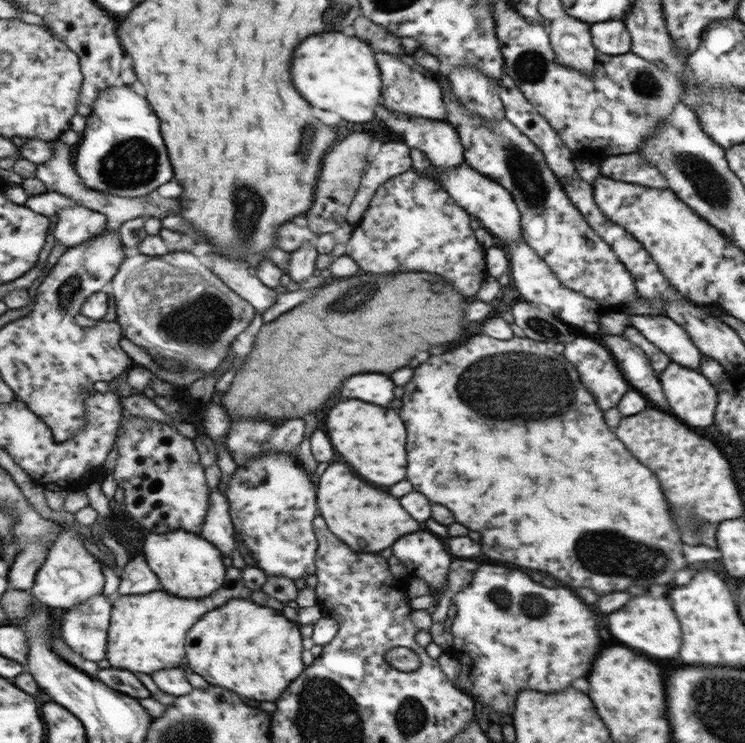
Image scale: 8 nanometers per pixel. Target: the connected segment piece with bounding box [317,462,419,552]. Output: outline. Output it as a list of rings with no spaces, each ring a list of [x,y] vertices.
[[[329,464],[317,482],[319,490],[319,516],[327,518],[327,526],[359,552],[379,552],[393,544],[399,536],[417,530],[417,522],[399,506],[397,498],[375,490],[361,482],[345,464]]]

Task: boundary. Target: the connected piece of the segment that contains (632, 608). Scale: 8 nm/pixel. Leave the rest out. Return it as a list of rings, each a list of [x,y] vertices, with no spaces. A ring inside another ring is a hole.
[[[651,596],[631,598],[621,610],[607,616],[607,630],[623,646],[635,648],[637,652],[653,658],[675,658],[681,644],[679,622],[665,598],[651,598]]]

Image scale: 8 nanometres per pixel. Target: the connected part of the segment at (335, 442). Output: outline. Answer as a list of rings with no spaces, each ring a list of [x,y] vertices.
[[[345,400],[327,412],[325,432],[333,450],[349,466],[355,466],[361,478],[379,486],[393,486],[405,478],[405,426],[393,410],[361,400]]]

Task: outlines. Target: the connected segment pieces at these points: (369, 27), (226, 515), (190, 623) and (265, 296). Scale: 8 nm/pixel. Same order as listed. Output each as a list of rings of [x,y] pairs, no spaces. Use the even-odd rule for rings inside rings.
[[[362,14],[355,18],[351,28],[355,30],[355,37],[370,44],[376,51],[397,54],[397,56],[405,55],[405,49],[399,43],[400,37],[389,33],[386,28],[371,22]]]
[[[215,491],[209,498],[206,518],[197,534],[214,543],[219,550],[223,550],[223,556],[229,556],[231,550],[235,549],[233,538],[233,525],[231,525],[230,505],[224,495]]]
[[[167,592],[121,596],[115,602],[115,618],[109,634],[111,642],[107,648],[107,660],[115,668],[143,674],[153,674],[163,668],[177,668],[187,656],[187,634],[203,614],[205,606],[201,600],[177,598]]]
[[[206,254],[211,261],[211,272],[226,283],[235,294],[245,299],[254,310],[262,314],[273,306],[277,293],[272,288],[266,287],[249,269],[247,262],[237,260],[235,257],[219,256],[219,254]]]

